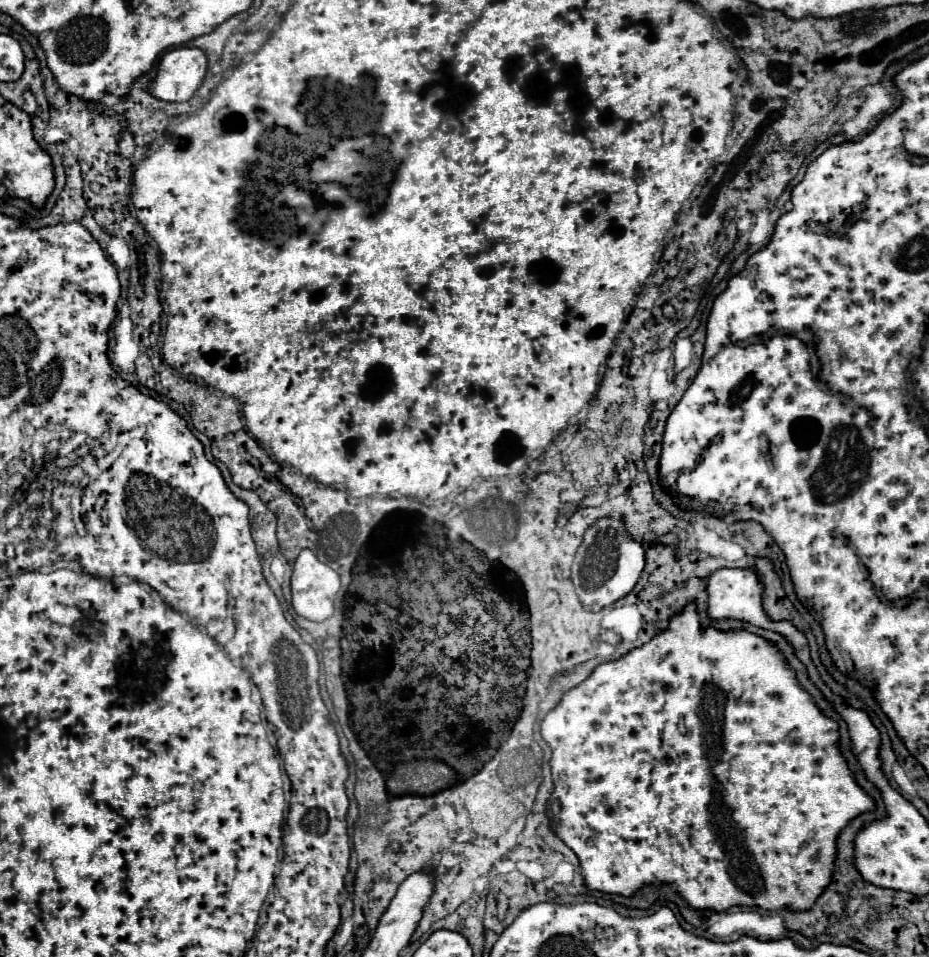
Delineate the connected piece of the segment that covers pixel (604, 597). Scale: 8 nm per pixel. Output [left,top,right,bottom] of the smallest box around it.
[571,518,645,612]

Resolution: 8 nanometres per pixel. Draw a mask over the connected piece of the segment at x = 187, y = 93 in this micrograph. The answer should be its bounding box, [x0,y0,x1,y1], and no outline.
[149,48,207,102]

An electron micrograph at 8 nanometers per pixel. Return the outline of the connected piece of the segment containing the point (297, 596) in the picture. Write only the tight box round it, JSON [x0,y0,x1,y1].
[291,550,339,622]

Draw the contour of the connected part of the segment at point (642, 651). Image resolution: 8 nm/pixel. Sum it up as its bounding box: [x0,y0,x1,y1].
[541,604,875,912]

